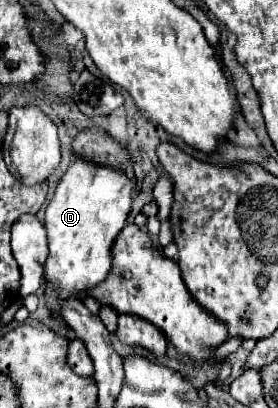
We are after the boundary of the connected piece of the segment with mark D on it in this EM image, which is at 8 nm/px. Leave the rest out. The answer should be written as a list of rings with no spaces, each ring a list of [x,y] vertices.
[[[75,159],[75,163],[69,165],[67,173],[61,177],[55,195],[45,211],[45,229],[49,233],[49,257],[45,263],[43,287],[45,287],[47,307],[51,311],[59,309],[61,301],[71,295],[83,297],[85,289],[95,287],[107,277],[111,269],[111,245],[119,235],[119,231],[123,229],[123,225],[127,223],[135,189],[137,189],[137,181],[133,181],[123,169],[111,165],[95,165],[83,159]]]

